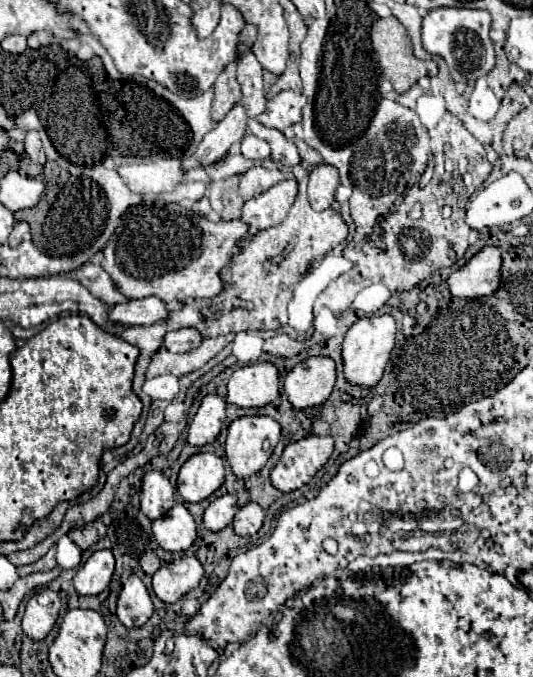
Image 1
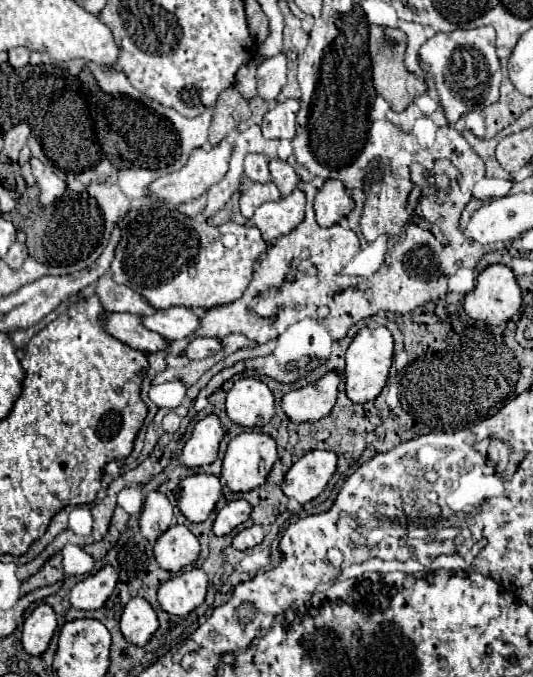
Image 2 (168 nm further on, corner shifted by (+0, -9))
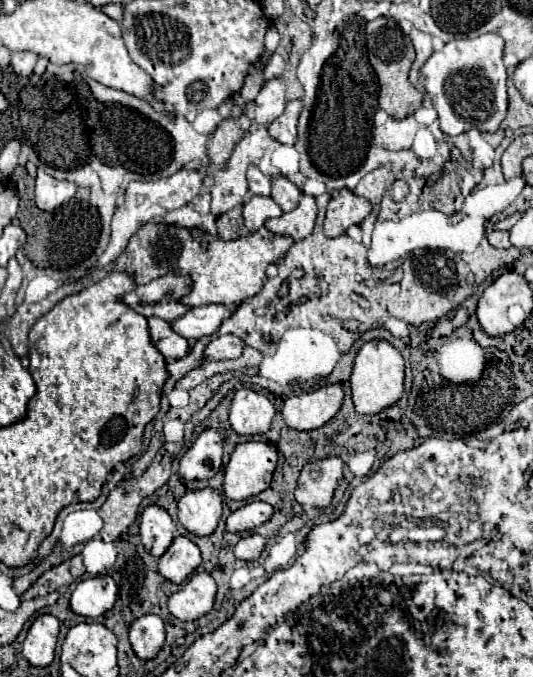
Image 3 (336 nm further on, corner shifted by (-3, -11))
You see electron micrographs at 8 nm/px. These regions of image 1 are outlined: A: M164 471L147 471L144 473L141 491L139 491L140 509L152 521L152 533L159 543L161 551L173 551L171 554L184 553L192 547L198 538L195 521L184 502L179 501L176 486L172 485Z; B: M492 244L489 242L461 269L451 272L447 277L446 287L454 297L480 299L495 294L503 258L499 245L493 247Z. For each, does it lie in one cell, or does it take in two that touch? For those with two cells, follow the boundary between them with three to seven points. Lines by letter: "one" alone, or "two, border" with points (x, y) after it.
A: two, border (178, 500), (162, 516), (157, 517), (152, 522)
B: one

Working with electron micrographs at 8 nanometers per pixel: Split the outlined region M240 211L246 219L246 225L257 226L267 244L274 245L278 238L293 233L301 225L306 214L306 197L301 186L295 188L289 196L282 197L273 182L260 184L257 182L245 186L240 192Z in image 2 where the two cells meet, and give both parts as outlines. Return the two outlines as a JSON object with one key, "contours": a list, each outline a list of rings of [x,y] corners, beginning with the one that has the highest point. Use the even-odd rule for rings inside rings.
{"contours":[[[[271,181],[266,184],[251,183],[240,192],[239,205],[241,214],[243,214],[246,221],[249,221],[259,206],[267,202],[280,201],[281,197],[279,189]]],[[[301,186],[280,201],[267,202],[255,210],[248,226],[257,226],[267,244],[274,245],[278,238],[293,233],[306,214],[306,197]]]]}

